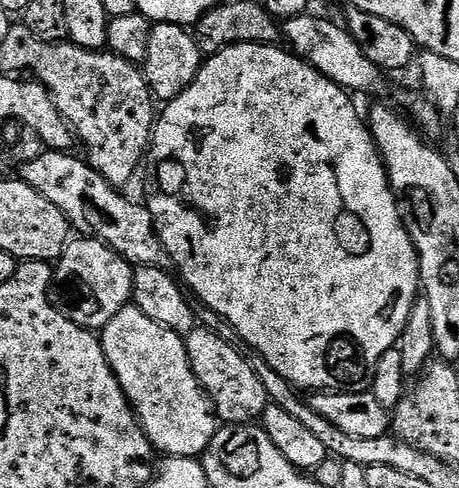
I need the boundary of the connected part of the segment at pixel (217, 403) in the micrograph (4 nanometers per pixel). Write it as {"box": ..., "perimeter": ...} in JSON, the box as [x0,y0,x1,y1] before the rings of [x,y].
{"box":[184,327,270,426],"perimeter":[[[204,327],[191,330],[188,337],[184,338],[184,343],[189,356],[190,369],[197,376],[198,383],[204,389],[216,416],[226,426],[251,425],[260,422],[270,400],[263,383],[259,383],[259,375],[251,371],[247,359],[243,359],[243,355],[239,355],[239,351],[231,347],[231,343],[223,343],[219,335]]]}

